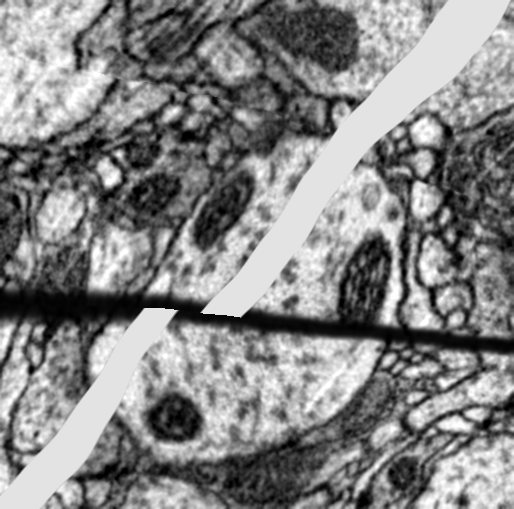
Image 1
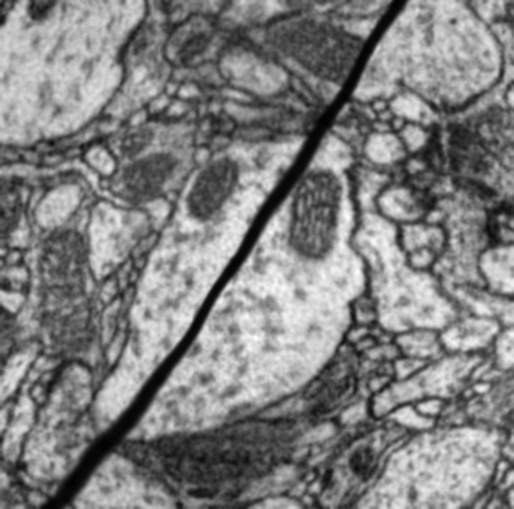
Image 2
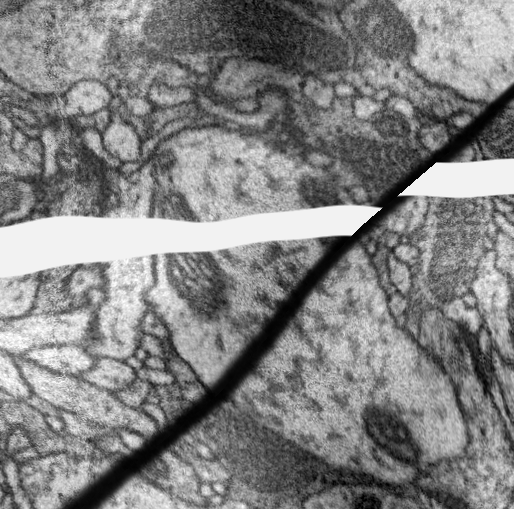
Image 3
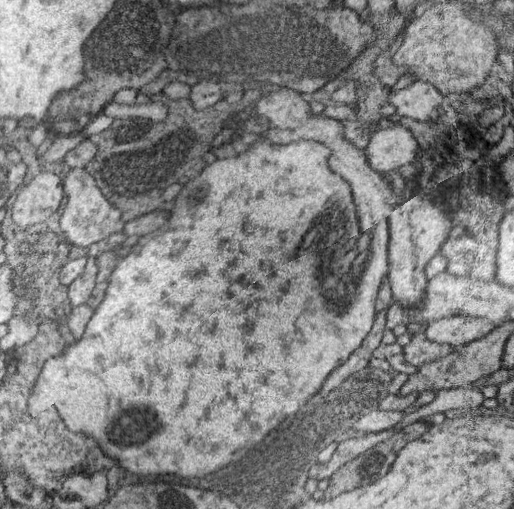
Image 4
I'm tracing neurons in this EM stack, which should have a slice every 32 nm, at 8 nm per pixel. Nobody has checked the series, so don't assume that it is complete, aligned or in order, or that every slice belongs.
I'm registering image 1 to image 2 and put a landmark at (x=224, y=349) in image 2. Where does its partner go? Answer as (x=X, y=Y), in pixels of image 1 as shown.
(x=266, y=377)

